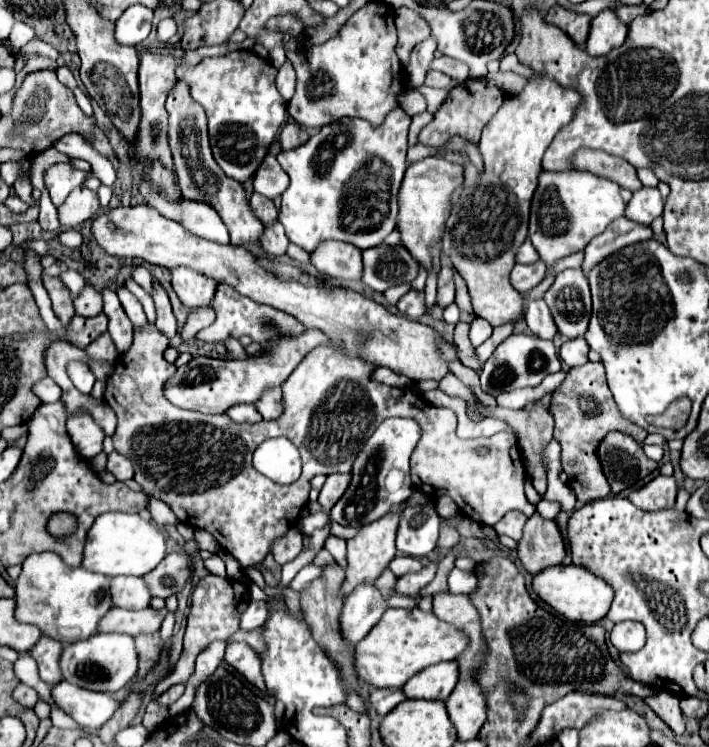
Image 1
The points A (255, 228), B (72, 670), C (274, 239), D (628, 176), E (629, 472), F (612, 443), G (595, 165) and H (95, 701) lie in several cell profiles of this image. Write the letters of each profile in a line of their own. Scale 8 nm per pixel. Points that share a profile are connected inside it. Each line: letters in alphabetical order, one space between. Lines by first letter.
A
B
C
D G
E F
H

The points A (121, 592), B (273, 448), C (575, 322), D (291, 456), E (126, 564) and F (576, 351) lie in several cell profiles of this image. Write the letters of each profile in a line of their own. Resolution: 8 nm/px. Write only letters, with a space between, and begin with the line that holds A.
A
B D
C
E
F

